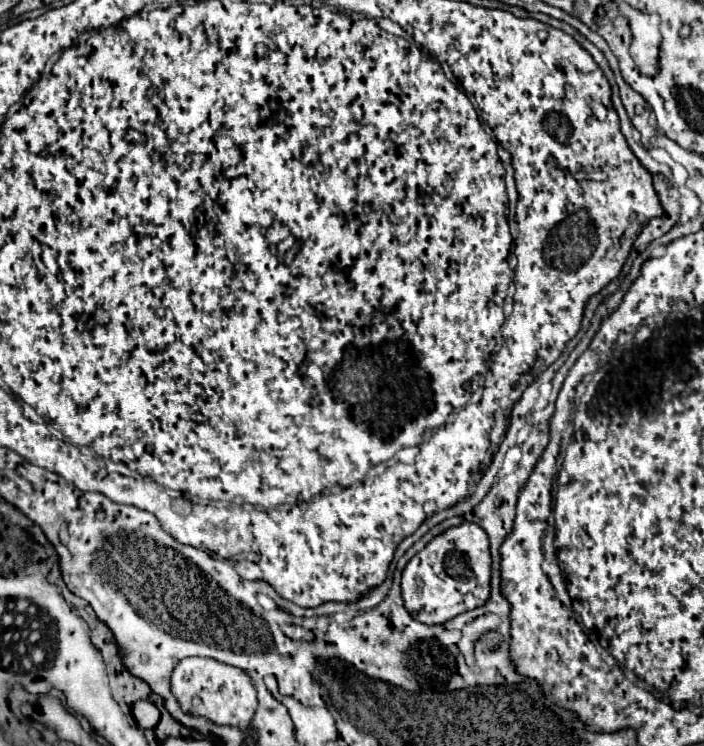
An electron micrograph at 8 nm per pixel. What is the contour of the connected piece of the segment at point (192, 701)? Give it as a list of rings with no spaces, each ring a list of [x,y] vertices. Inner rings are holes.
[[[183,658],[173,670],[171,690],[185,712],[205,716],[215,724],[247,728],[257,710],[257,690],[249,674],[213,658]]]

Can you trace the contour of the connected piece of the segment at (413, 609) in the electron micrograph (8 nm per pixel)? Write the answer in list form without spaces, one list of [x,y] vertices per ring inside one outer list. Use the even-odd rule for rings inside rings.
[[[461,524],[433,538],[405,566],[401,593],[407,612],[423,624],[443,624],[457,614],[479,608],[491,592],[489,538],[477,524]]]

